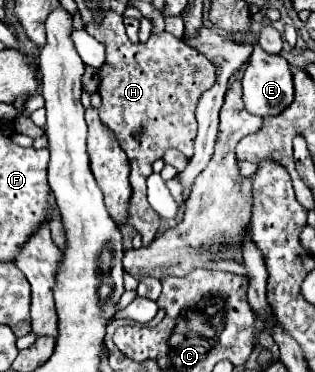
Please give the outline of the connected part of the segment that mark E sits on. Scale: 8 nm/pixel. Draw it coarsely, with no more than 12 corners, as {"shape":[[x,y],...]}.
{"shape":[[255,44],[243,72],[245,110],[283,112],[293,74],[281,56]]}

